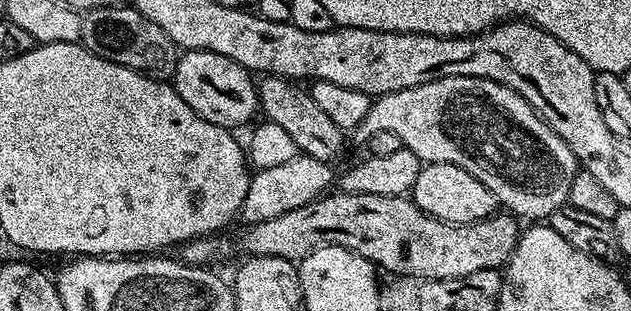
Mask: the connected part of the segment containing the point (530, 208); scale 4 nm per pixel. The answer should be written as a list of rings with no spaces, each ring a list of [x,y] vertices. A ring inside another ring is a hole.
[[[449,76],[374,98],[369,115],[365,115],[363,124],[354,129],[353,137],[363,143],[377,131],[393,131],[404,148],[413,151],[424,164],[453,163],[468,171],[485,184],[500,206],[525,221],[546,220],[566,204],[569,188],[579,172],[578,161],[569,145],[526,99],[504,84],[484,77]]]

